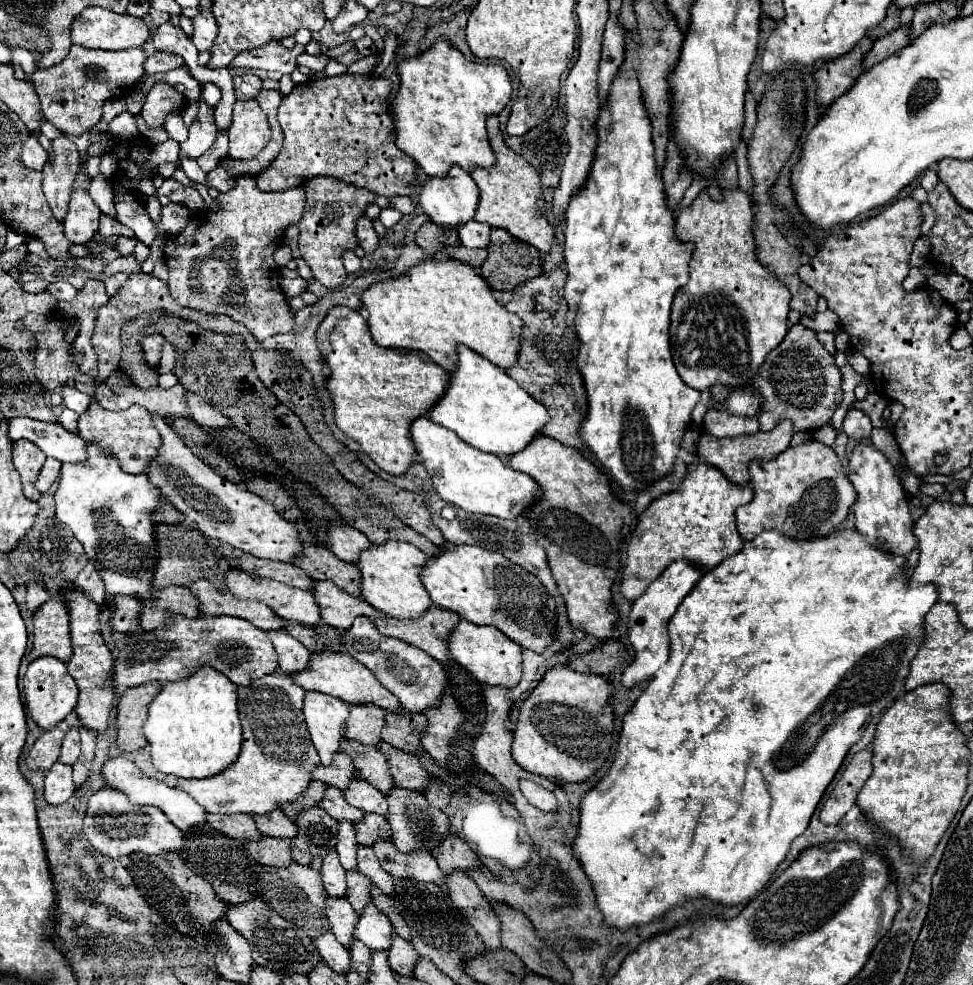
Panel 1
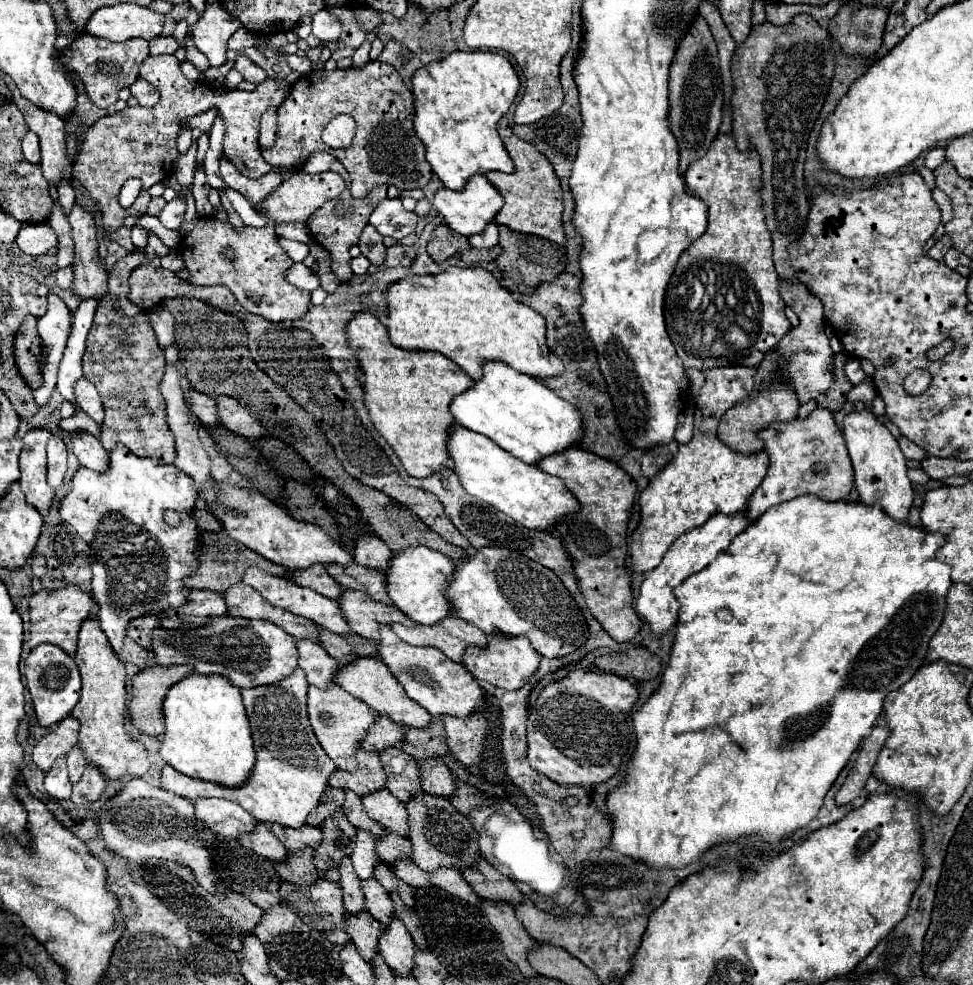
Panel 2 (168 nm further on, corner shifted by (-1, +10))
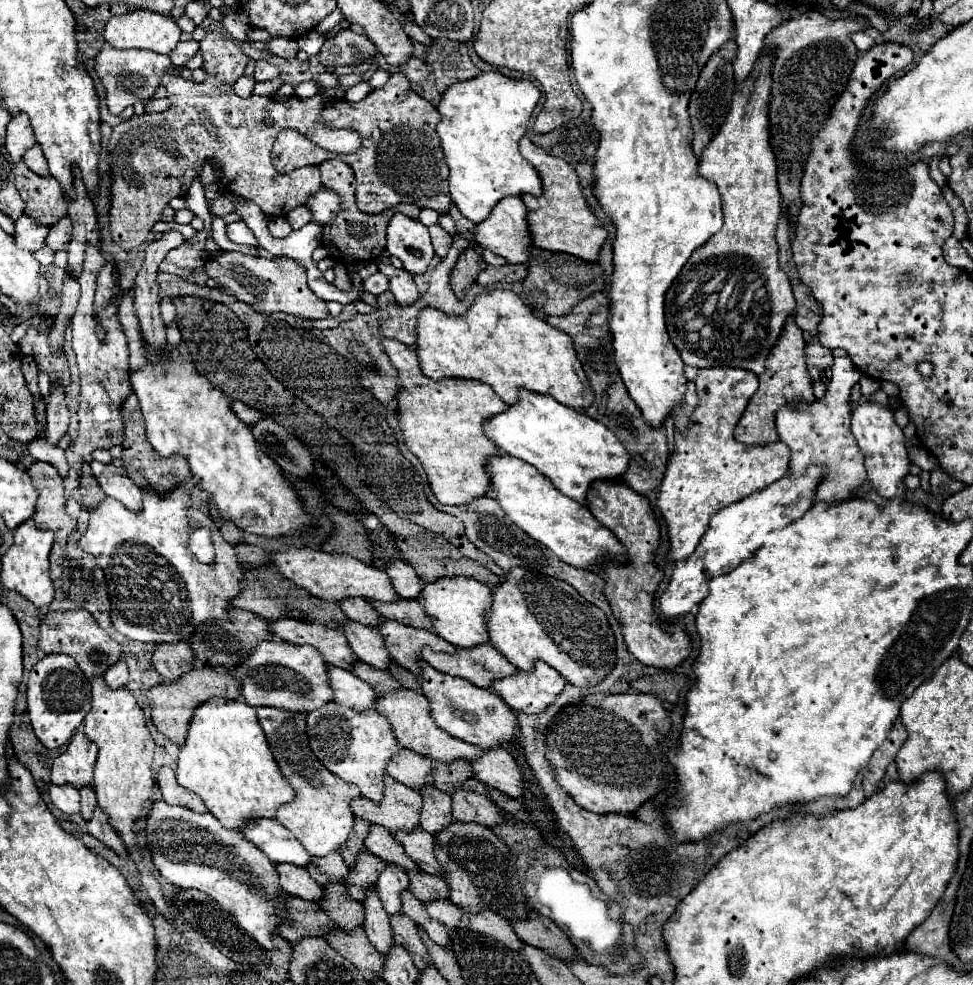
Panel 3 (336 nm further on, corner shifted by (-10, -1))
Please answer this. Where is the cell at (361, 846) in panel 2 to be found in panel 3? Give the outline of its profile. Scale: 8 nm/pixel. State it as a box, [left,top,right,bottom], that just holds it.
[374,863,408,913]

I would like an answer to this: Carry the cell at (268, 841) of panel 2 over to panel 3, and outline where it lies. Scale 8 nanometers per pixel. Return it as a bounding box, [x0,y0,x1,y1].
[274,863,322,901]

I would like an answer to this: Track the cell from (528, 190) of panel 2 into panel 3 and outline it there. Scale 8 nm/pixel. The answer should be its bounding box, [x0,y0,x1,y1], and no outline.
[520,137,608,261]

